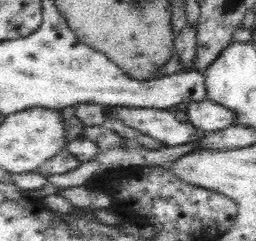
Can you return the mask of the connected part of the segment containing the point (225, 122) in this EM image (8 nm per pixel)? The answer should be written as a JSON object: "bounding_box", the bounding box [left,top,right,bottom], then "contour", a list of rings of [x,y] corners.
{"bounding_box":[185,99,235,131],"contour":[[[208,99],[191,101],[185,112],[188,114],[187,122],[202,131],[220,131],[235,122],[235,113],[231,109]]]}

